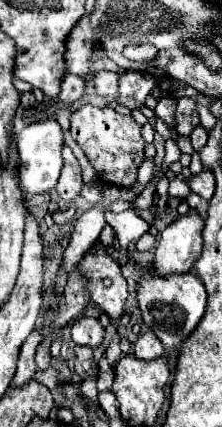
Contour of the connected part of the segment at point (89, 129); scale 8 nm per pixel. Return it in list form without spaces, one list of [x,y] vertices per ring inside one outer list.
[[[84,105],[70,115],[70,133],[94,165],[100,181],[124,189],[136,185],[136,175],[140,163],[144,161],[146,143],[140,135],[140,125],[130,115],[120,115],[112,107]]]

